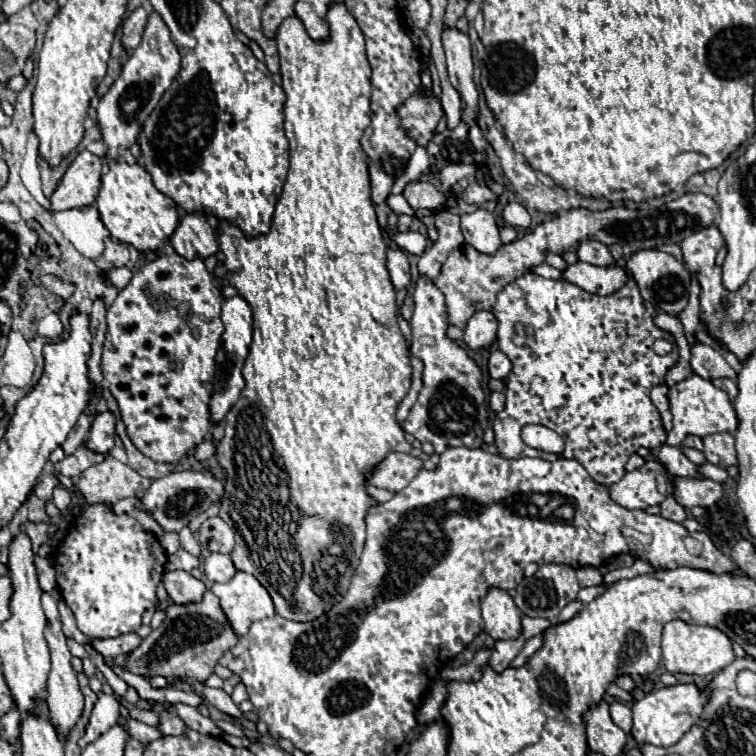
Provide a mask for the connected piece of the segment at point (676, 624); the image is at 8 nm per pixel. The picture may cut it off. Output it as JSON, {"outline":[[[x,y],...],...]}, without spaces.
{"outline":[[[681,619],[669,621],[663,629],[663,665],[669,673],[687,673],[687,675],[711,675],[733,663],[735,653],[731,649],[731,639],[717,627],[695,625]]]}

